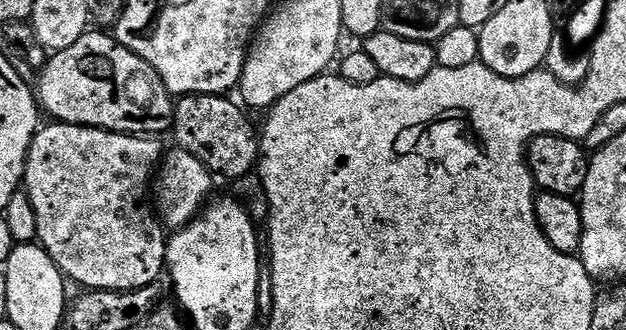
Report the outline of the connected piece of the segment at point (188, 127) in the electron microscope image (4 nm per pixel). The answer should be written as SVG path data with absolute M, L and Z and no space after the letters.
M227 95L179 97L174 104L170 128L173 133L176 131L175 143L198 157L211 173L240 180L251 172L253 175L259 165L260 137L257 125L255 128L248 121L249 113L235 99L228 99L232 98Z

